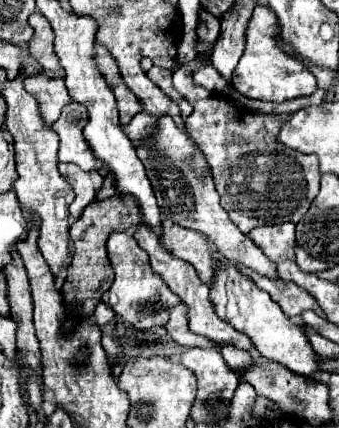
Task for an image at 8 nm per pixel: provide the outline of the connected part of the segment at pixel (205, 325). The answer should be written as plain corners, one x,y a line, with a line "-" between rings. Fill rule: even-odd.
139,227
133,237
135,237
137,243
147,251
153,271
155,271
157,275
161,275
161,277
165,279
165,283
171,287
171,291
187,305
187,309
189,309
189,311
187,311
189,329
191,329
193,333
211,339
211,341
217,343
219,347
223,347
223,345
233,345
233,347
237,347
237,349
249,351
251,355
257,355
257,349
255,349
255,345
251,343
251,339
249,339
247,335
243,335
243,333
231,329
231,325
227,325
225,321
219,319
219,315
215,313
215,305
213,305
213,301
211,301
211,287
207,287
207,285
197,277
197,273
195,273
195,269
193,269
191,263
173,257
173,255
161,245
159,237
155,237
155,233
147,233
147,229
143,229
143,227

